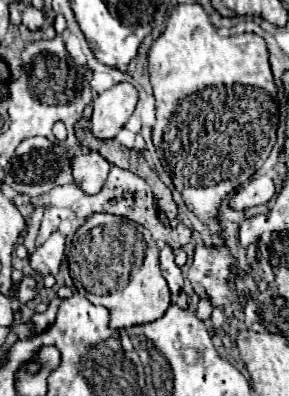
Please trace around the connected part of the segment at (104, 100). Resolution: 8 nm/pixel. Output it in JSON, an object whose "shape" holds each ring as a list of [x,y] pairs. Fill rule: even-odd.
{"shape":[[[122,82],[114,84],[104,94],[96,96],[92,102],[92,118],[90,118],[90,130],[100,140],[114,138],[118,130],[126,124],[126,120],[132,116],[138,102],[138,92],[132,84]]]}

